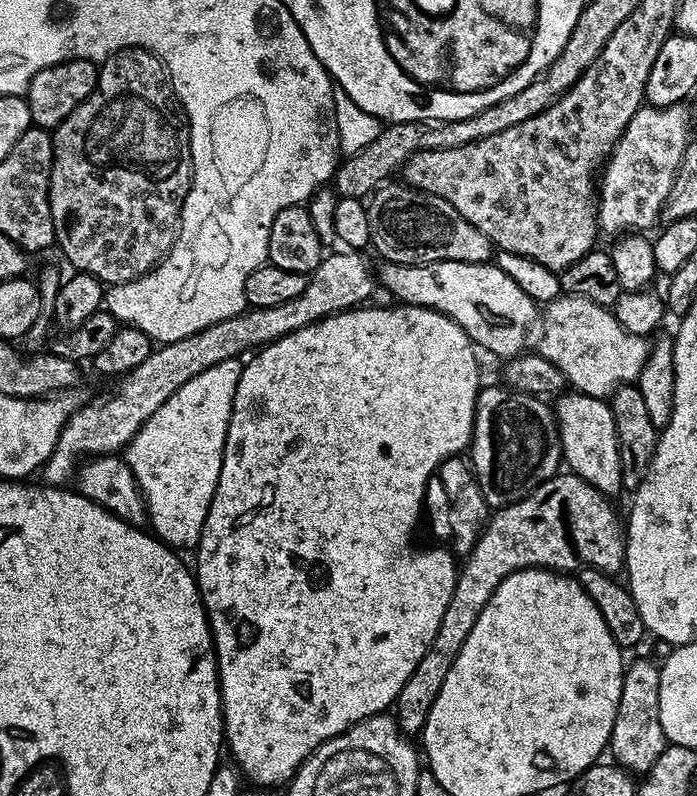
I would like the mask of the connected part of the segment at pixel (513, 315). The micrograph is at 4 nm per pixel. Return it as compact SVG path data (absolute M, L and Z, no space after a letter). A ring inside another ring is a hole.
M439 260L433 264L390 264L387 262L381 263L378 268L378 280L381 285L388 287L388 292L392 296L397 296L395 299L401 304L413 304L419 308L429 308L435 312L440 312L444 316L449 316L450 319L462 326L464 333L472 339L473 345L477 349L483 350L485 348L488 352L493 352L496 356L504 356L503 358L515 358L525 351L524 343L528 340L528 331L532 328L532 323L537 323L538 312L536 316L536 308L538 308L537 301L530 298L530 294L526 294L526 290L522 290L522 286L518 286L518 282L514 282L514 278L510 278L510 274L506 274L500 269L499 263L485 262L483 264L471 264L470 262L450 262L449 260Z

